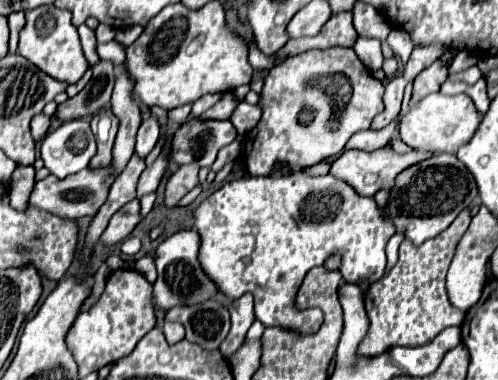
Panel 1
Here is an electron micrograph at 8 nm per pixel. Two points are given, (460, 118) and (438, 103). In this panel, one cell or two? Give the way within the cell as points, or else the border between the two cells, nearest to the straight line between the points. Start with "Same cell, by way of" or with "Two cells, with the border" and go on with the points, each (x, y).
Same cell, by way of (448, 113)

